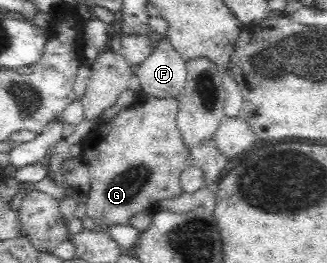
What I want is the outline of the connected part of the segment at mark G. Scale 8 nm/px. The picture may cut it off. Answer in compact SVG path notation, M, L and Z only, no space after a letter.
M152 97L138 99L138 104L125 108L112 117L109 123L99 124L87 134L79 146L79 154L89 165L90 190L86 197L87 219L93 223L95 233L109 234L110 228L132 225L132 219L139 213L150 211L155 201L178 197L179 178L190 167L190 153L184 148L178 129L176 113L178 100L157 100Z

